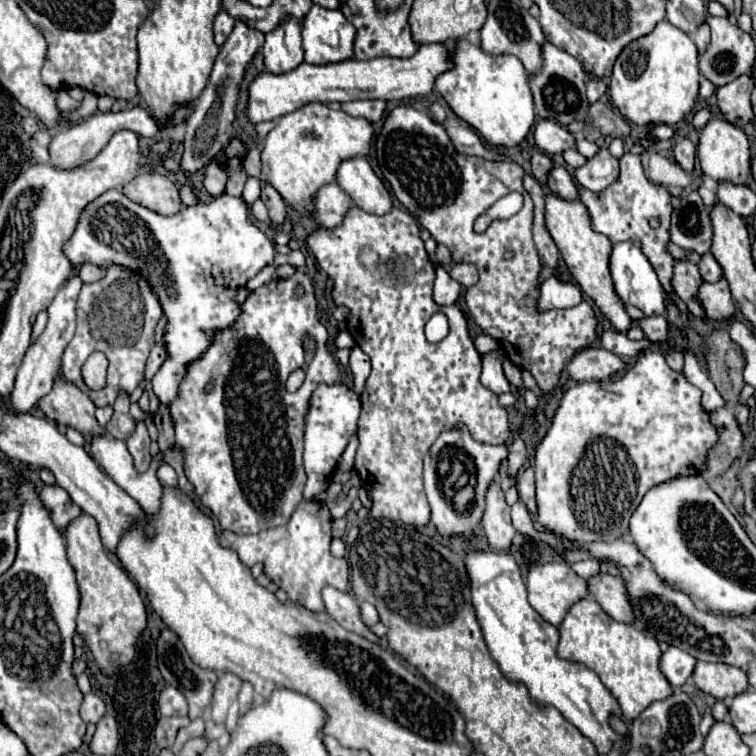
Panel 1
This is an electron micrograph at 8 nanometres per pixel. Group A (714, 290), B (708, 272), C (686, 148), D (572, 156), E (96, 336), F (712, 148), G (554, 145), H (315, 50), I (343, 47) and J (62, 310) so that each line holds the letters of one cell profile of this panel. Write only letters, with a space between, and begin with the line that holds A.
A
B
C
D
E
F
G
H I
J

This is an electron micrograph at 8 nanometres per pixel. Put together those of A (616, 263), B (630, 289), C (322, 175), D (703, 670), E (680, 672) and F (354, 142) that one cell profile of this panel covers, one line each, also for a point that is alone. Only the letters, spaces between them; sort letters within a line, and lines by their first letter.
A B
C F
D
E

